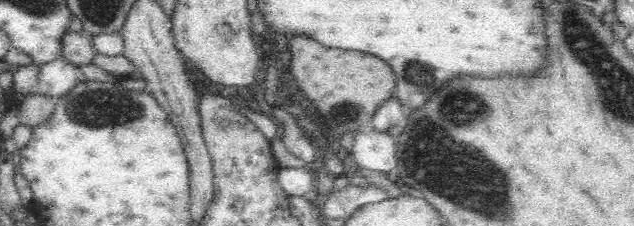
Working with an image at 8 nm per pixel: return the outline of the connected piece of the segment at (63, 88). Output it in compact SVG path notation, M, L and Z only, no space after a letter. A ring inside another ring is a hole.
M61 60L41 65L38 85L34 92L55 100L68 95L79 82L76 69L73 64Z

